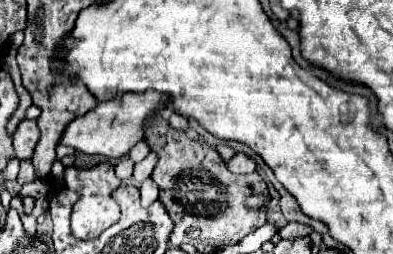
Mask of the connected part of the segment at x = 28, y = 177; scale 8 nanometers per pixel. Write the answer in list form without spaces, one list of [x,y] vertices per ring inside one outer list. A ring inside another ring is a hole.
[[[30,160],[20,162],[20,174],[18,174],[18,184],[26,184],[26,182],[34,182],[34,166]]]

